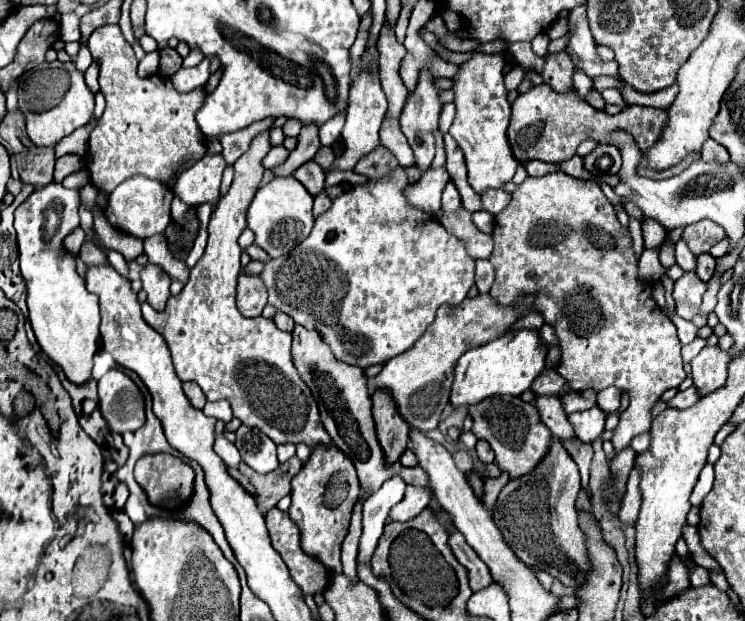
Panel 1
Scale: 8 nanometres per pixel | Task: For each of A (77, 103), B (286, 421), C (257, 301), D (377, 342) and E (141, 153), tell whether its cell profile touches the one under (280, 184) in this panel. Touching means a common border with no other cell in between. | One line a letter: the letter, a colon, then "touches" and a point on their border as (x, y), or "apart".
A: apart
B: touches (249, 206)
C: apart
D: touches (296, 245)
E: apart

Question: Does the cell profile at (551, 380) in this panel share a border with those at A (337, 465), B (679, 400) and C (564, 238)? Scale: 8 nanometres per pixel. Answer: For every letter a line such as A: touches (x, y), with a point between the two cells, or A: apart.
A: apart
B: apart
C: touches (563, 378)

